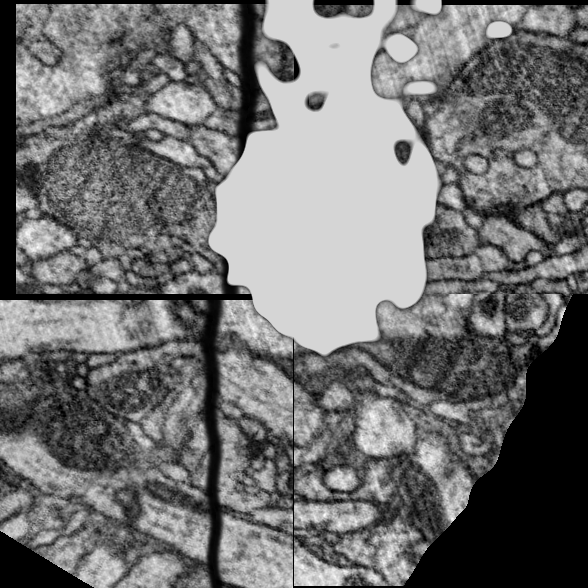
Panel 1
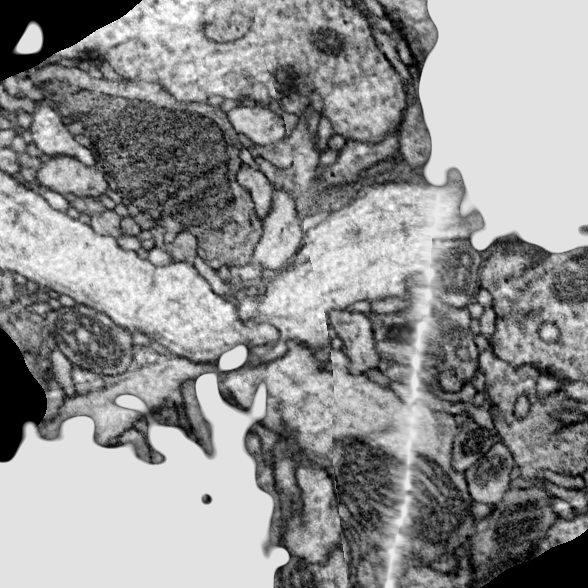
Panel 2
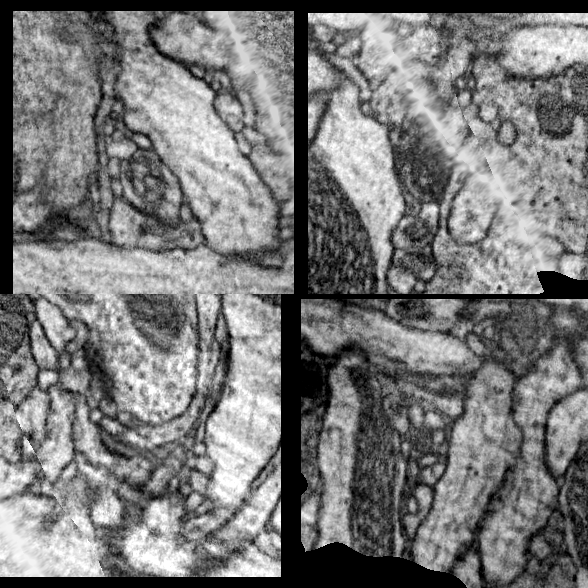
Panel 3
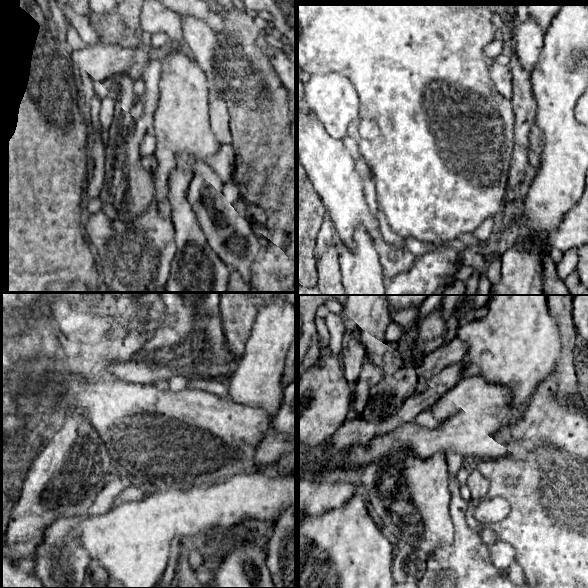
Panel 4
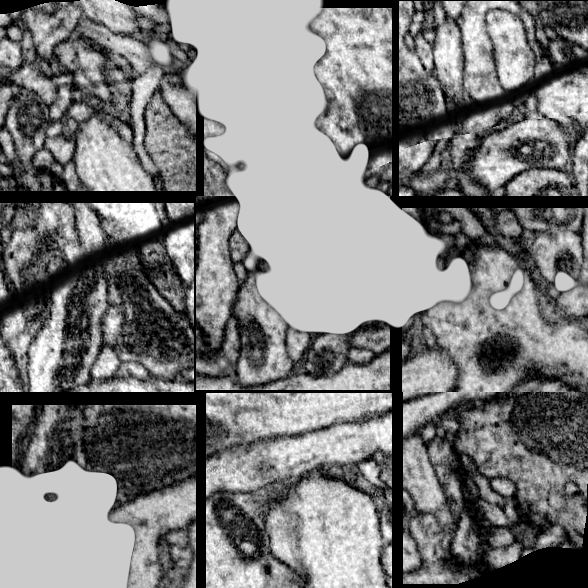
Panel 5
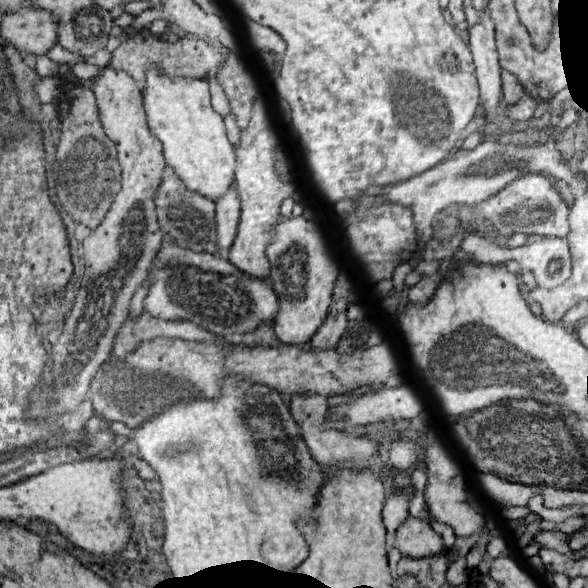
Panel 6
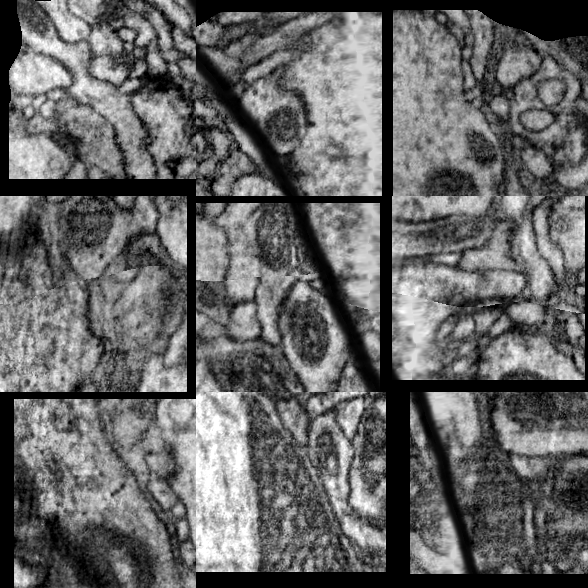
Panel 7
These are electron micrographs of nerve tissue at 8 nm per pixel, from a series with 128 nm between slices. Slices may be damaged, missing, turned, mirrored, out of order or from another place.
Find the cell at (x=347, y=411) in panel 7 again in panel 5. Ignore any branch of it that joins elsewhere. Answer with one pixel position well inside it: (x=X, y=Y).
(x=299, y=341)

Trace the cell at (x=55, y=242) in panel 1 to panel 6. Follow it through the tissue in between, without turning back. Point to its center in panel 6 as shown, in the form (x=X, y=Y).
(x=30, y=30)

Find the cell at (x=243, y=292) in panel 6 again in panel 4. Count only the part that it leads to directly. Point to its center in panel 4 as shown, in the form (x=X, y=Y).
(x=195, y=348)

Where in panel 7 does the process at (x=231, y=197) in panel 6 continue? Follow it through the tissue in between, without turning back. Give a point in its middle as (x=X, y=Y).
(x=243, y=328)

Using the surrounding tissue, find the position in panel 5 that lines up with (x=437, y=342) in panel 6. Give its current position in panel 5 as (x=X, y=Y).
(x=466, y=346)

